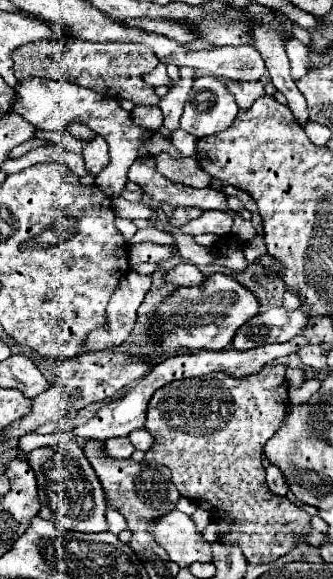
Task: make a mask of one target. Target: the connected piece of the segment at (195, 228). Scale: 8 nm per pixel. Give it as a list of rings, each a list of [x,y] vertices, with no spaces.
[[[205,211],[201,217],[189,221],[185,227],[181,227],[181,233],[185,235],[199,235],[199,233],[213,233],[217,237],[225,237],[231,233],[233,217],[227,211]]]

